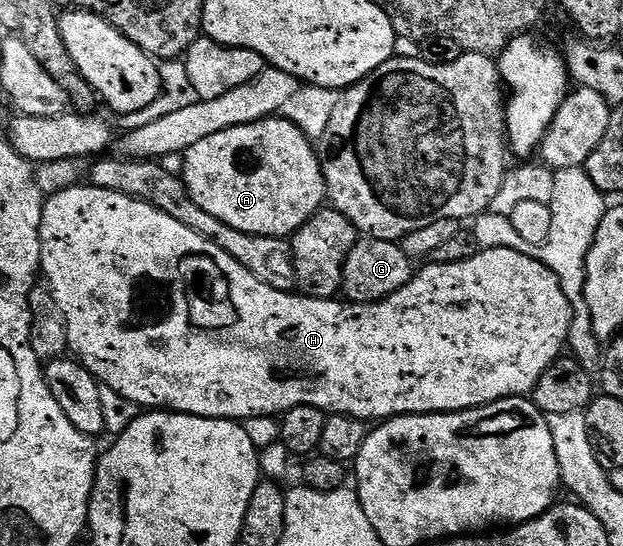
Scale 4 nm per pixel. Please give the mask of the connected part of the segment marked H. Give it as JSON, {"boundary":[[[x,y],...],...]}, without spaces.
{"boundary":[[[80,184],[50,195],[43,203],[39,235],[41,274],[51,286],[57,307],[64,314],[70,353],[102,385],[113,388],[113,392],[125,396],[125,400],[133,400],[133,404],[140,408],[154,408],[159,412],[232,420],[282,416],[298,406],[312,406],[326,410],[328,415],[347,414],[351,418],[364,420],[386,420],[405,414],[453,414],[500,402],[502,398],[530,395],[547,370],[559,361],[571,336],[573,311],[558,275],[539,259],[504,246],[480,249],[469,260],[427,264],[431,266],[425,267],[420,274],[418,271],[409,284],[380,302],[348,302],[335,298],[313,298],[291,290],[273,288],[249,272],[249,268],[233,260],[233,256],[229,256],[229,252],[221,249],[216,242],[181,224],[181,220],[175,220],[140,198],[113,192],[109,188]]]}

